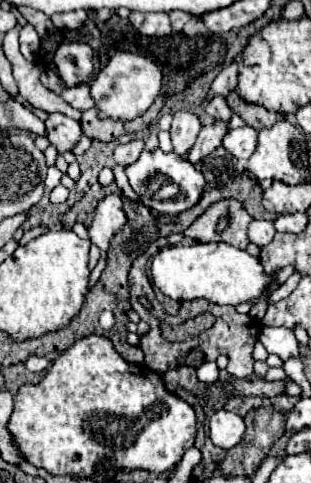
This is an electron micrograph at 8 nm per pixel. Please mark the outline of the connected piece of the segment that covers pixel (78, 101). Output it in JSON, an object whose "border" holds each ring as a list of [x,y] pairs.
{"border":[[[77,85],[77,87],[63,87],[61,99],[69,103],[73,109],[87,111],[93,107],[91,95],[89,95],[89,85]]]}

